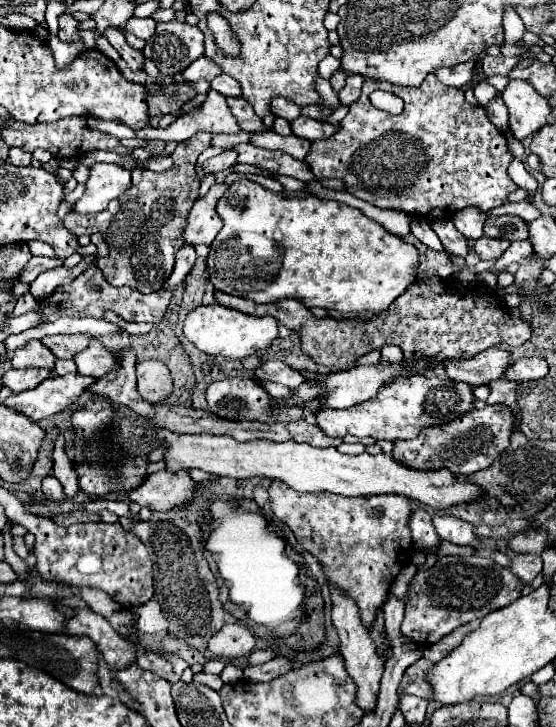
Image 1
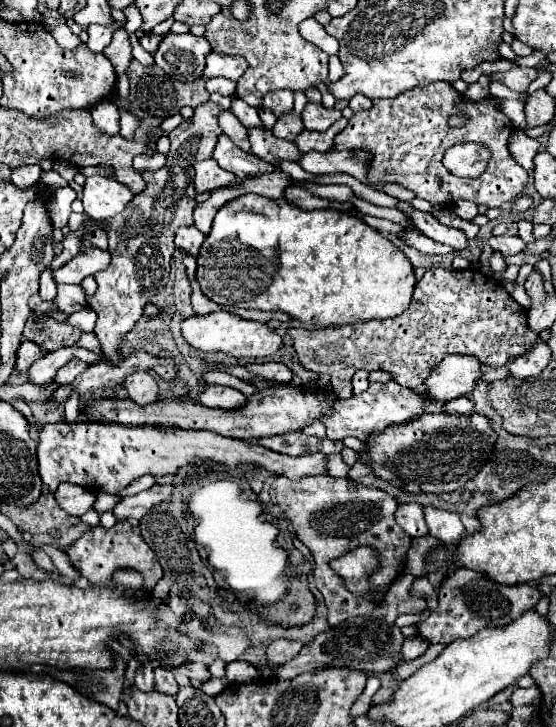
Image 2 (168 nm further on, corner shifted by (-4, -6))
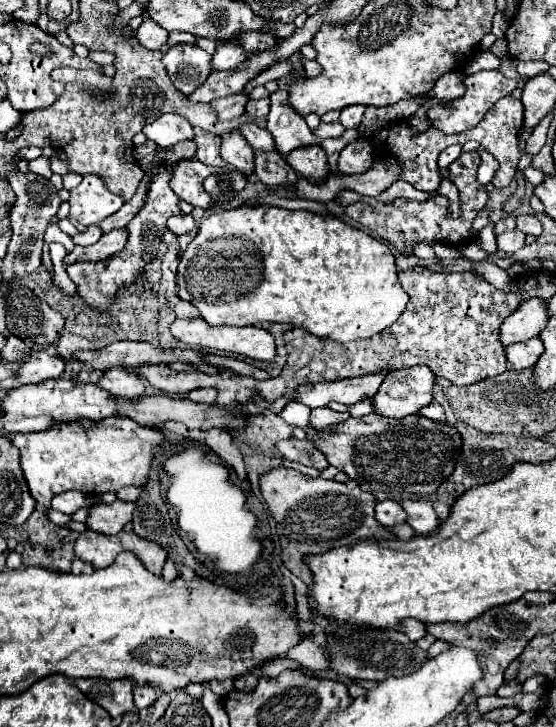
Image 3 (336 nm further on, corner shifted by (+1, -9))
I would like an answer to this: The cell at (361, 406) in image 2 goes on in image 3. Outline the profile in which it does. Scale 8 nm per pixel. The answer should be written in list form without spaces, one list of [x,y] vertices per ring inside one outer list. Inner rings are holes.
[[[315,408],[311,410],[311,426],[315,426],[317,430],[327,430],[327,432],[333,432],[333,426],[337,424],[343,424],[345,420],[349,420],[349,412],[345,414],[339,414],[339,412],[333,412],[331,408]]]

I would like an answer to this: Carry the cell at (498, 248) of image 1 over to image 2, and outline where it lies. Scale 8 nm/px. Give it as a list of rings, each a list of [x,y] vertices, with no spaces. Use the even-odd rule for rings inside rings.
[[[502,235],[502,237],[490,237],[488,239],[488,245],[494,249],[494,251],[500,251],[504,257],[508,255],[516,255],[516,253],[522,253],[526,243],[516,235],[516,237],[510,237],[510,235]]]

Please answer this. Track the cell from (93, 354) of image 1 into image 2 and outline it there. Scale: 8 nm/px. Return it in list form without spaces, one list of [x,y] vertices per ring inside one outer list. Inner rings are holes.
[[[72,359],[72,361],[68,361],[60,371],[56,371],[54,383],[58,383],[58,385],[68,385],[68,383],[72,383],[86,367],[88,367],[88,365],[86,365],[84,361]]]

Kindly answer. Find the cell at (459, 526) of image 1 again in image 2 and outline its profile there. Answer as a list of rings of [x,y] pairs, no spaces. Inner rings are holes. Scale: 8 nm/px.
[[[426,505],[422,509],[424,509],[424,519],[432,537],[436,537],[446,545],[458,543],[464,537],[464,525],[456,513],[440,511],[438,507],[432,507],[432,505]]]

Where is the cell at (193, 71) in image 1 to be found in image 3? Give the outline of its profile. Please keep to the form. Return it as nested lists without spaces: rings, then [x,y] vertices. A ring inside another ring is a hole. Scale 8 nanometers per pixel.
[[[217,44],[217,50],[211,58],[211,70],[213,72],[229,72],[241,66],[247,60],[247,54],[237,44]]]

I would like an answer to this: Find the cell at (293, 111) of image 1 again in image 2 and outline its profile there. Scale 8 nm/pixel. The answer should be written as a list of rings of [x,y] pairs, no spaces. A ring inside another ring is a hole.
[[[288,89],[269,92],[263,98],[263,106],[269,108],[276,117],[280,117],[282,113],[293,110],[293,92]]]

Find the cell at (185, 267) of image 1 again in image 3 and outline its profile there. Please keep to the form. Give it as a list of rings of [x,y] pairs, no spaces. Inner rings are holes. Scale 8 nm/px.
[[[175,216],[167,220],[167,228],[175,234],[175,236],[193,236],[197,232],[197,222],[193,220],[193,216]]]

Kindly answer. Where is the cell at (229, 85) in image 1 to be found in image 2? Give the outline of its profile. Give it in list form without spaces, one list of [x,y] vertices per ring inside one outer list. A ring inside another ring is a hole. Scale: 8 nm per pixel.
[[[234,99],[232,101],[232,107],[230,107],[230,111],[240,119],[240,123],[244,125],[244,127],[248,127],[248,129],[252,129],[252,127],[264,127],[262,125],[262,121],[260,121],[260,117],[258,117],[258,109],[256,107],[248,107],[248,103],[244,103],[242,99]]]

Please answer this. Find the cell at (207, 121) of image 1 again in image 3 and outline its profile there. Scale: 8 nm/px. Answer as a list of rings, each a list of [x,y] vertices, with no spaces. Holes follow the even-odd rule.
[[[229,132],[221,136],[223,144],[221,144],[221,156],[225,162],[233,164],[237,170],[245,172],[245,174],[253,174],[253,148],[247,144],[247,140],[237,134],[237,132]]]

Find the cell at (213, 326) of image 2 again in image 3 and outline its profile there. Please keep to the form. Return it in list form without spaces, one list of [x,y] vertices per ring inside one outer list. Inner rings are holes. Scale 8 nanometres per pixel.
[[[239,206],[207,216],[199,226],[197,236],[181,254],[177,286],[179,298],[195,304],[201,316],[209,322],[207,324],[203,318],[175,320],[171,324],[171,334],[177,340],[193,348],[233,352],[253,360],[275,358],[275,338],[265,328],[253,324],[283,322],[305,328],[315,336],[327,336],[335,342],[351,342],[369,338],[391,326],[409,302],[409,296],[397,278],[395,256],[383,242],[335,216],[311,214],[307,210],[285,210],[277,206]]]

